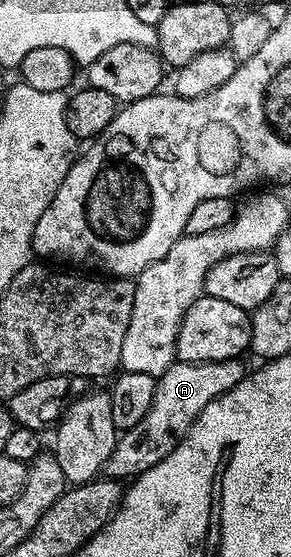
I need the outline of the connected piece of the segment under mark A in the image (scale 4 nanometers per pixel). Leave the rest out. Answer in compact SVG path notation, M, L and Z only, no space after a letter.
M240 359L210 361L209 363L181 363L174 361L158 376L154 389L154 401L146 409L146 417L130 430L123 432L114 445L114 453L106 457L103 474L117 481L131 481L146 473L158 461L162 461L186 437L194 425L198 413L210 405L222 393L234 389L244 379L246 368Z

